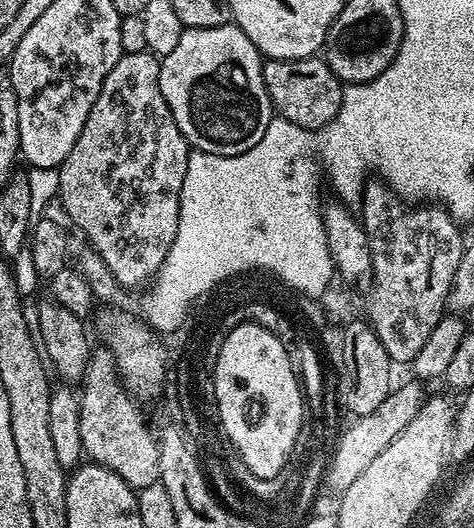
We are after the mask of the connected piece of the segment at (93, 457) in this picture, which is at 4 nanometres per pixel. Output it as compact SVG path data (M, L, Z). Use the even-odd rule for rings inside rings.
M97 346L89 353L85 376L79 382L81 413L79 438L81 451L92 463L103 466L119 476L127 487L140 490L159 481L159 450L154 433L149 433L138 401L126 392L117 375L113 355Z

